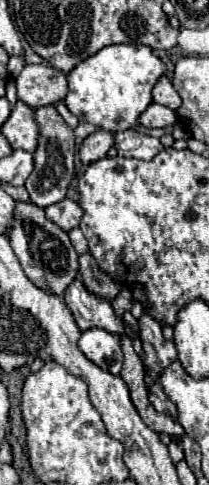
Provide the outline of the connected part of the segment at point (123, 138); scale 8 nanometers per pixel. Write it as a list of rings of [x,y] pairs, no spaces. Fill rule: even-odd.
[[[128,129],[122,133],[116,133],[116,149],[118,149],[118,155],[122,155],[122,157],[134,157],[134,159],[150,161],[164,147],[160,145],[160,141],[156,141],[156,137]]]

